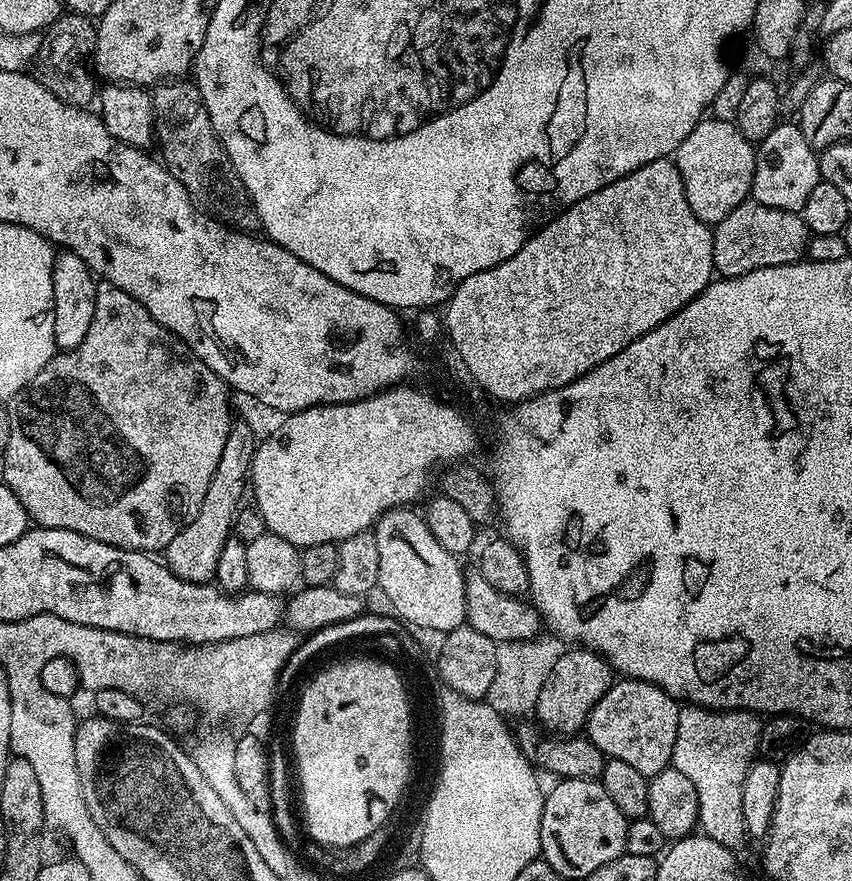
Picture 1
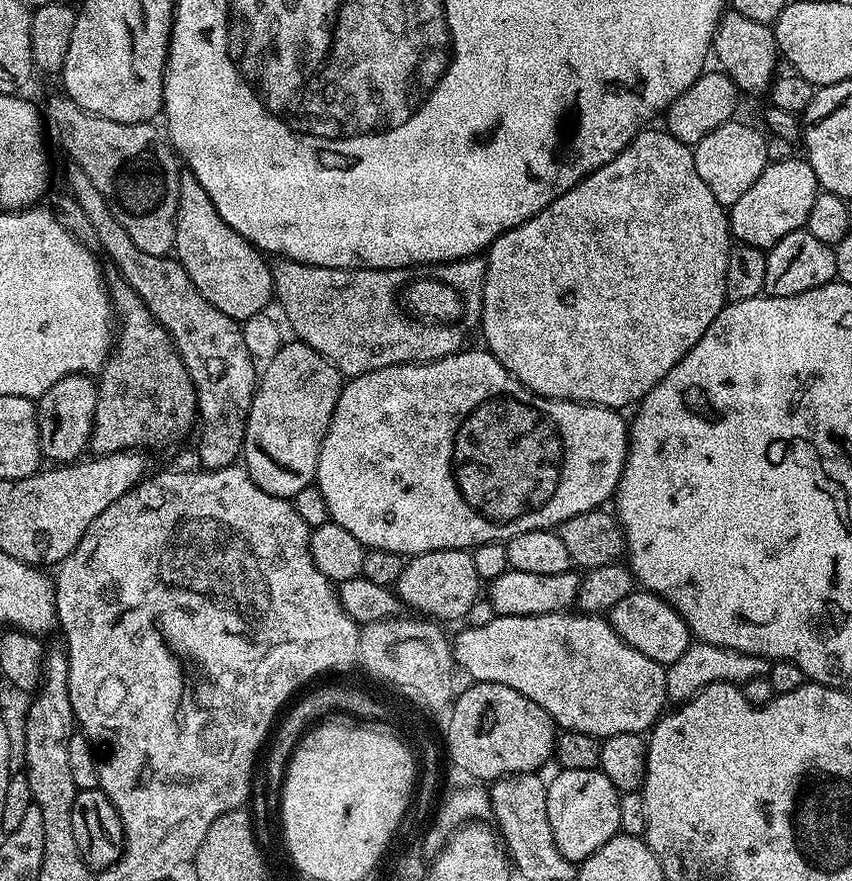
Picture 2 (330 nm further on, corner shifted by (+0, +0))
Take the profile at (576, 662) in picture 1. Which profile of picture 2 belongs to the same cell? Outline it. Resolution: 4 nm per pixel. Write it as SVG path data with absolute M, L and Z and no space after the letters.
M633 590L622 598L606 613L606 619L611 624L613 630L638 654L646 654L646 658L654 658L654 662L662 665L670 665L678 662L682 654L686 654L689 644L693 643L692 631L686 626L686 622L661 596L656 596L653 592L643 590Z

